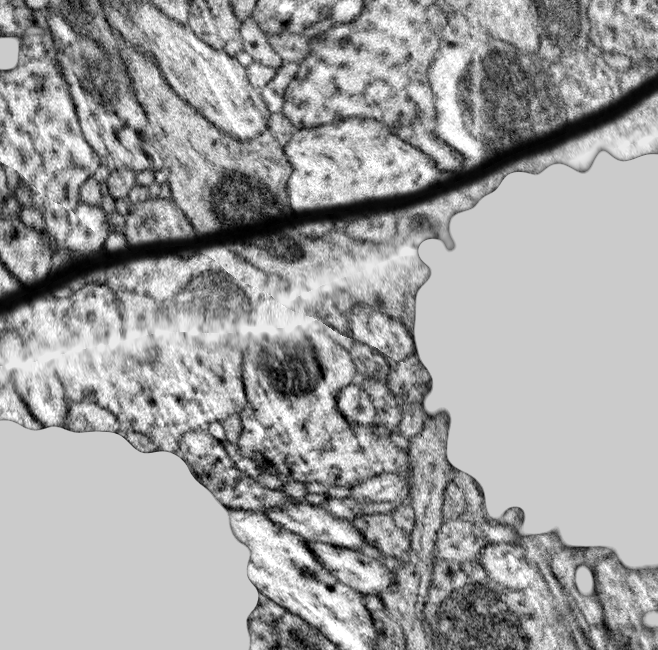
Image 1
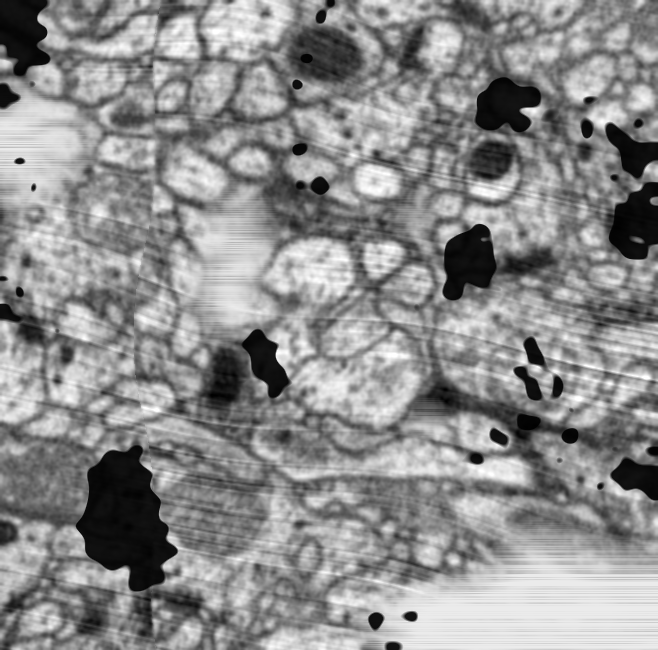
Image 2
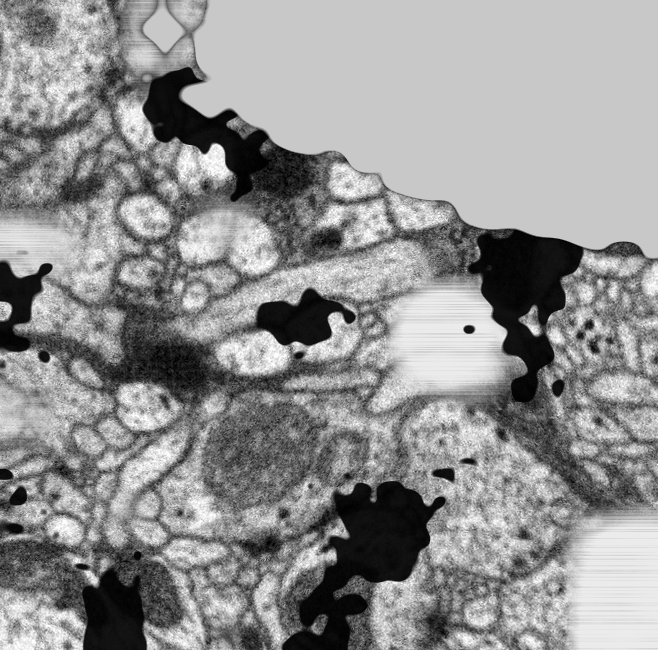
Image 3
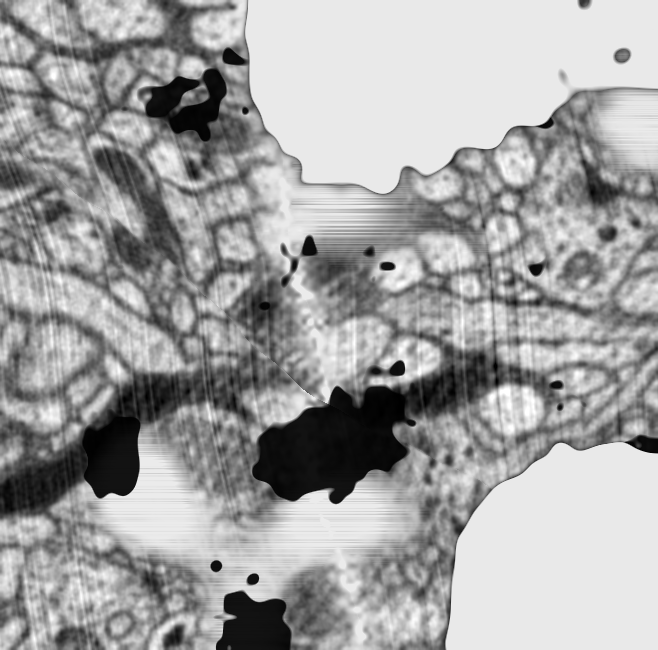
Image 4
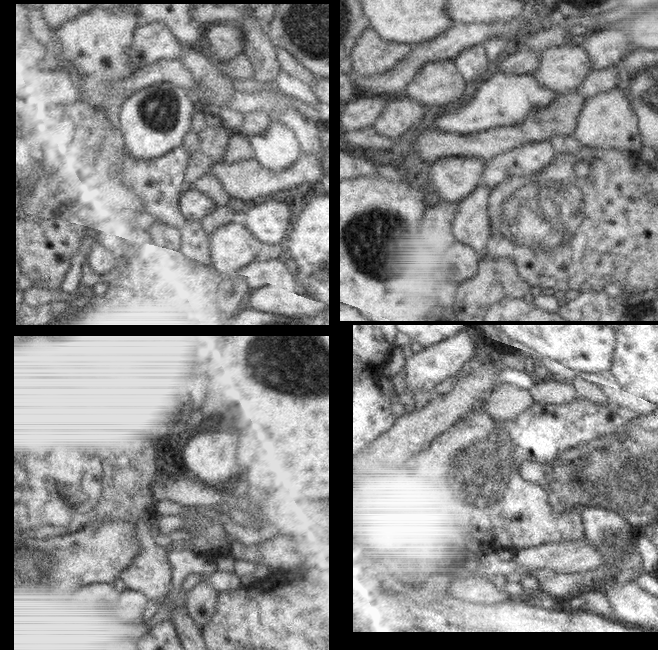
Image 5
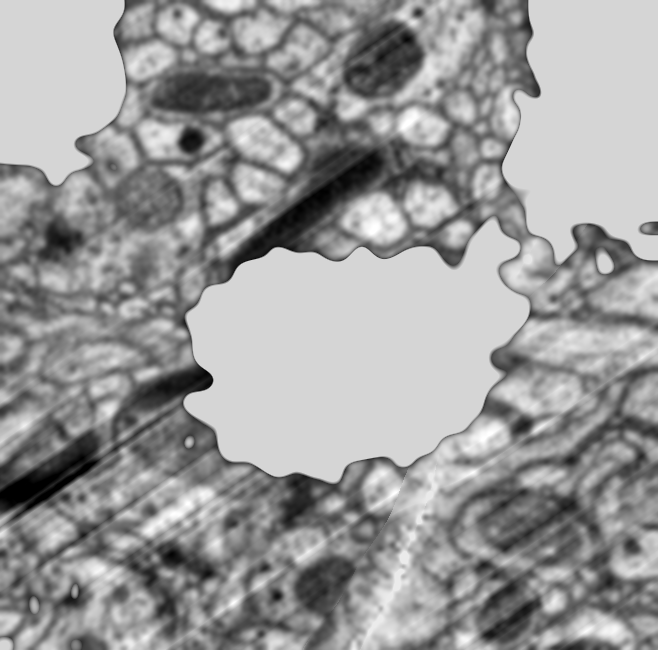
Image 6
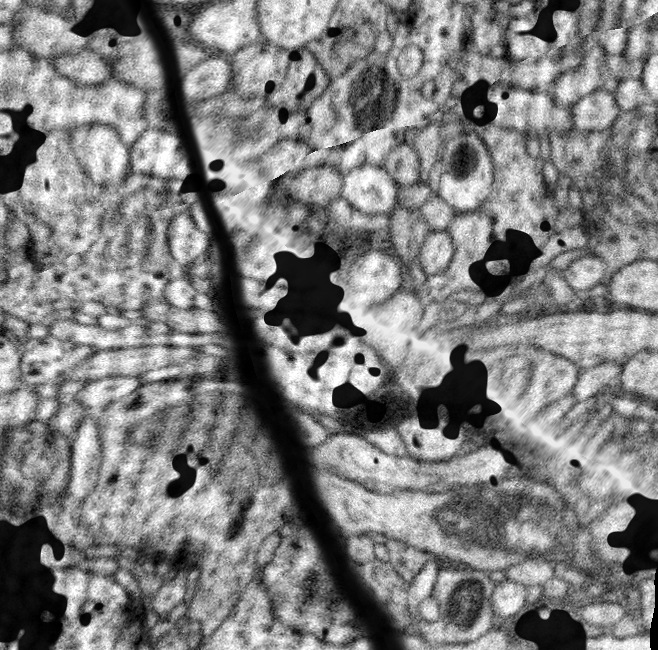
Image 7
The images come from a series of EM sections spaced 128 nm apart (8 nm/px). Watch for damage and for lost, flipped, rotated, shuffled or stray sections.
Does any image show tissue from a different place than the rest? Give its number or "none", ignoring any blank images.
1

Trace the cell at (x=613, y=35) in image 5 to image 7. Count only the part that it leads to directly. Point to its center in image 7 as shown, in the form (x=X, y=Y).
(x=84, y=68)

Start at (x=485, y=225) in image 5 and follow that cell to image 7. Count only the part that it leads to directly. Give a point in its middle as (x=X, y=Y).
(x=187, y=244)

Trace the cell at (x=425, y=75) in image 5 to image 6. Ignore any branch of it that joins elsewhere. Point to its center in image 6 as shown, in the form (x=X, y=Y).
(x=258, y=34)

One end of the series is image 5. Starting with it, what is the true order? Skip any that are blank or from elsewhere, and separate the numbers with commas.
5, 2, 7, 6, 4, 3

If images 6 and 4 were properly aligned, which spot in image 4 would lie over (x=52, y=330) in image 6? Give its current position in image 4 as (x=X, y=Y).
(x=45, y=294)

